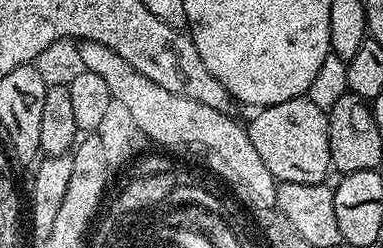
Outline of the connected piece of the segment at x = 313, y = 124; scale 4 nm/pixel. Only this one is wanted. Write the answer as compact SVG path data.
M294 98L281 104L262 107L259 114L245 129L253 148L261 155L265 168L273 172L276 183L324 184L327 173L332 173L329 156L329 120L328 111L317 108L313 100Z

